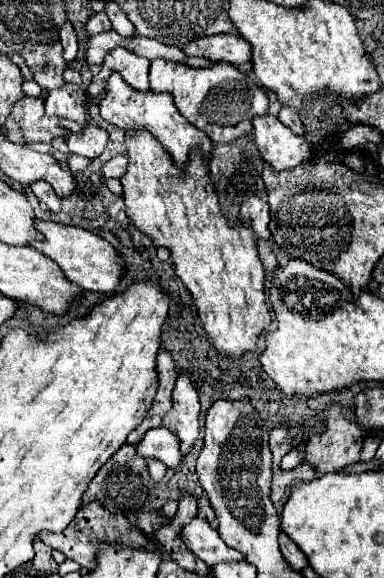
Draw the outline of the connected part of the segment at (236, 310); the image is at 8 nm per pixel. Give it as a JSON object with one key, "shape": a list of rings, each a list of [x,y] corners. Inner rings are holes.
{"shape":[[[147,131],[133,133],[125,141],[125,149],[129,155],[129,167],[127,173],[121,177],[121,185],[127,217],[141,233],[145,233],[153,241],[155,247],[169,249],[175,273],[189,289],[203,331],[213,349],[221,357],[231,361],[241,359],[249,351],[255,351],[257,337],[265,327],[271,325],[271,315],[265,305],[265,271],[257,255],[257,243],[251,227],[243,225],[241,221],[231,223],[229,219],[225,219],[225,215],[221,215],[217,193],[213,191],[213,183],[209,183],[207,163],[195,151],[183,171],[173,165],[165,149]]]}

